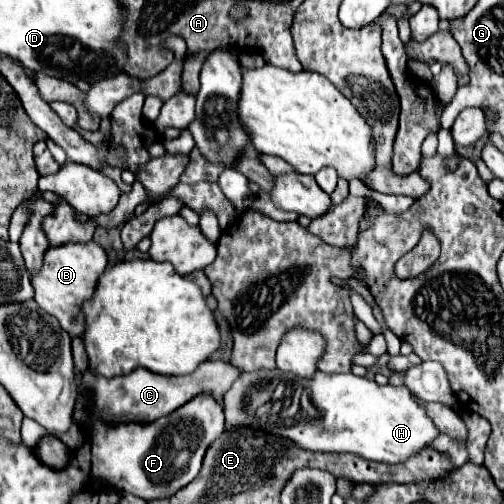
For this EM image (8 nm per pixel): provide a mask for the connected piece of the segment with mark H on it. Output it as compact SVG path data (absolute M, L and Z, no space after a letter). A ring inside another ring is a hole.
M317 372L309 390L311 390L309 396L313 400L313 406L317 408L317 418L301 420L303 424L291 424L289 428L277 428L277 434L283 434L285 438L293 440L301 448L321 450L321 452L353 452L367 460L399 464L409 456L415 456L417 452L427 448L439 434L427 410L417 402L415 394L405 386L391 386L391 384L379 386L375 380L367 380L365 376L355 376L351 372L333 374L333 376Z

